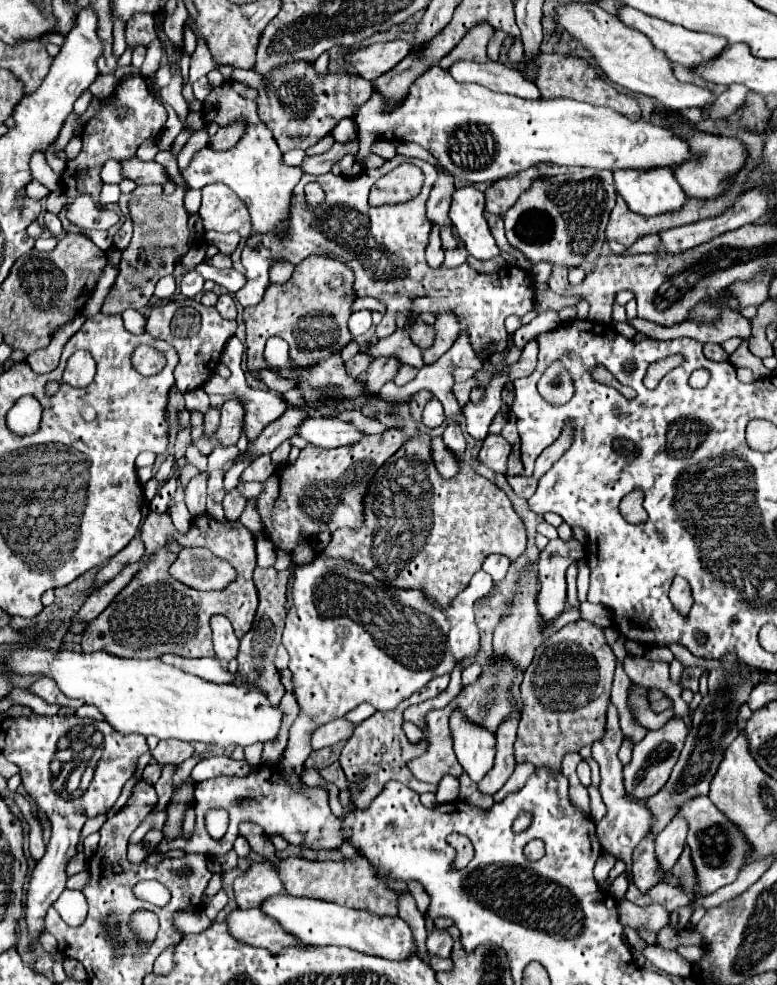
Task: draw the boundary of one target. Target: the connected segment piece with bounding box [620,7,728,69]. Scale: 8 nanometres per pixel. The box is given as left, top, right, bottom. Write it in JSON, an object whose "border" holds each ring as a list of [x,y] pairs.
{"border":[[[622,7],[620,9],[620,19],[622,23],[630,25],[630,27],[636,27],[638,31],[642,31],[656,49],[660,51],[666,51],[668,59],[672,63],[680,63],[684,67],[700,67],[700,63],[708,63],[712,59],[716,59],[718,55],[722,55],[722,51],[726,49],[728,41],[718,37],[718,35],[710,35],[710,33],[698,33],[698,31],[690,31],[690,29],[684,29],[684,27],[676,27],[674,23],[666,23],[664,19],[658,19],[658,17],[650,17],[642,11],[634,11],[630,7]]]}

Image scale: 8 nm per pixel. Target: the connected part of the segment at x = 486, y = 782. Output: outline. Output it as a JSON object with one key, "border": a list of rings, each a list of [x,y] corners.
{"border":[[[514,713],[512,719],[502,723],[502,727],[496,733],[496,761],[494,761],[494,767],[492,767],[490,775],[486,775],[486,779],[482,779],[482,783],[478,783],[478,791],[482,795],[494,795],[496,791],[500,791],[502,785],[506,783],[506,779],[512,775],[512,771],[516,767],[514,739],[516,739],[518,719],[520,719],[518,713]]]}

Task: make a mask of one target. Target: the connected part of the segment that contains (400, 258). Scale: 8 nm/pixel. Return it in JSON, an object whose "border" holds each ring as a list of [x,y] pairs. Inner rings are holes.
{"border":[[[396,155],[378,169],[364,169],[354,181],[346,177],[326,175],[304,175],[294,189],[290,235],[286,239],[274,239],[274,235],[250,237],[242,251],[242,265],[246,267],[246,287],[234,297],[242,307],[258,305],[264,291],[268,289],[268,271],[274,261],[288,261],[298,265],[308,255],[328,255],[348,265],[354,271],[354,297],[374,297],[386,305],[386,319],[376,327],[376,337],[384,339],[396,331],[396,319],[392,313],[434,313],[434,317],[452,311],[458,315],[460,333],[470,337],[474,353],[500,353],[508,347],[508,333],[504,329],[504,319],[510,315],[526,315],[532,311],[534,285],[528,271],[516,265],[504,265],[496,273],[478,273],[468,263],[456,269],[430,269],[424,259],[424,249],[428,245],[432,223],[426,217],[426,199],[436,181],[438,173],[434,165]],[[400,163],[412,163],[422,169],[424,185],[418,197],[406,203],[370,207],[368,193],[370,187],[386,173],[390,173]],[[316,181],[324,189],[324,203],[310,207],[304,199],[306,183]]]}

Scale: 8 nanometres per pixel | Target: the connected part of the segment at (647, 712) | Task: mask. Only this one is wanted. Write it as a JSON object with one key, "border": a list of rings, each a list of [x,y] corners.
{"border":[[[634,683],[630,685],[628,691],[628,707],[636,723],[640,723],[646,729],[658,729],[675,715],[673,707],[665,710],[664,713],[654,713],[649,707],[645,688]]]}

